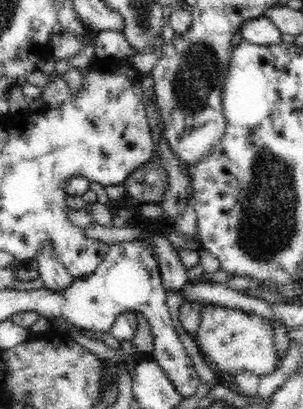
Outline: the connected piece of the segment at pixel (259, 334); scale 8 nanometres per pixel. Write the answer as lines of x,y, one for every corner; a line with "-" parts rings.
206,305
200,312
200,326
193,336
203,358
212,362
224,374
254,372
256,376
270,374
279,365
273,328
266,319
250,313
226,309
220,305

